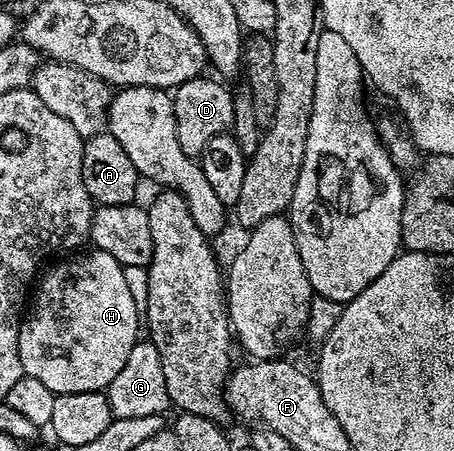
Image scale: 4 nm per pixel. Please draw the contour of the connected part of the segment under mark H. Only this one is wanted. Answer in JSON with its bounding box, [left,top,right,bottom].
[18,247,142,396]

